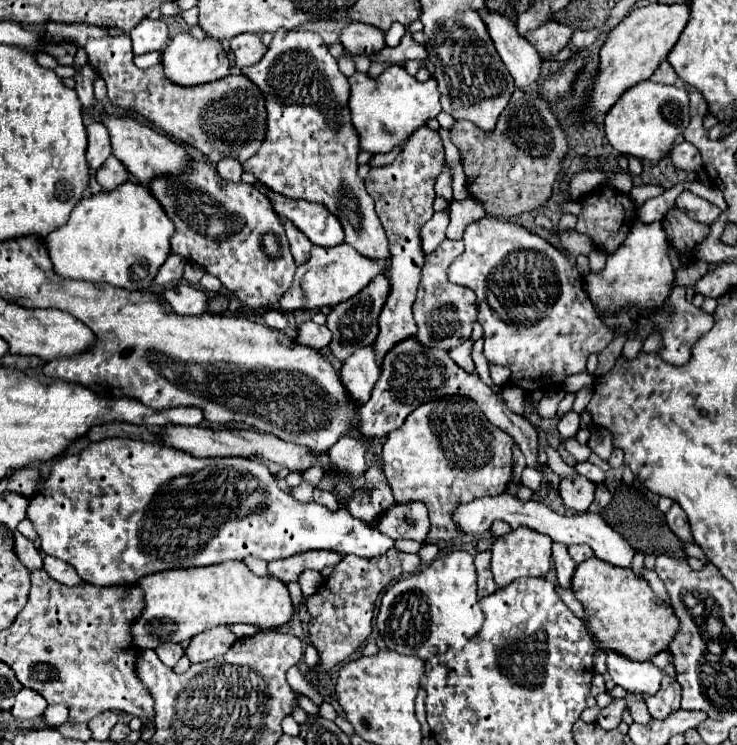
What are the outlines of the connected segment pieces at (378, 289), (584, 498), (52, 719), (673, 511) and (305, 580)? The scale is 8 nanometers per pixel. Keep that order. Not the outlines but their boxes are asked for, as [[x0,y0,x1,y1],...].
[[327,274,391,362],[559,474,595,512],[43,704,69,728],[665,504,693,542],[299,570,323,598]]

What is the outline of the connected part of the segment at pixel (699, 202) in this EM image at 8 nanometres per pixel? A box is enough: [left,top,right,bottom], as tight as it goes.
[677,192,721,224]

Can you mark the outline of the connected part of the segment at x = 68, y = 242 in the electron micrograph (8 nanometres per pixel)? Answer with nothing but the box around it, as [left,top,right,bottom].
[45,182,173,290]

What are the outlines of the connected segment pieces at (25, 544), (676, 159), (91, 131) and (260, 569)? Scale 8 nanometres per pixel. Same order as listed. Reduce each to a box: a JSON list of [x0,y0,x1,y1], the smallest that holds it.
[[15,532,43,572],[671,142,703,172],[87,122,111,172],[243,556,267,576]]

